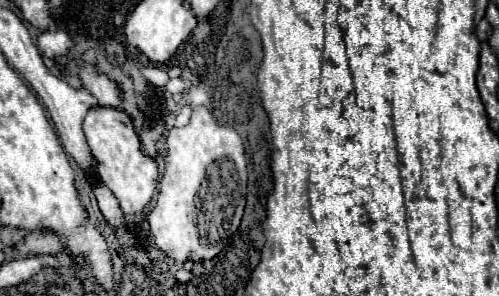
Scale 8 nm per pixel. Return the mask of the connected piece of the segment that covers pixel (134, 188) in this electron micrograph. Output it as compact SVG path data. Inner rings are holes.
M91 107L89 113L85 115L83 131L93 151L93 157L99 163L97 165L99 175L119 199L123 213L135 215L135 213L141 213L147 205L151 205L153 195L157 191L157 183L159 183L157 181L159 165L155 159L145 155L141 147L141 139L133 127L133 119L125 111L115 107Z

